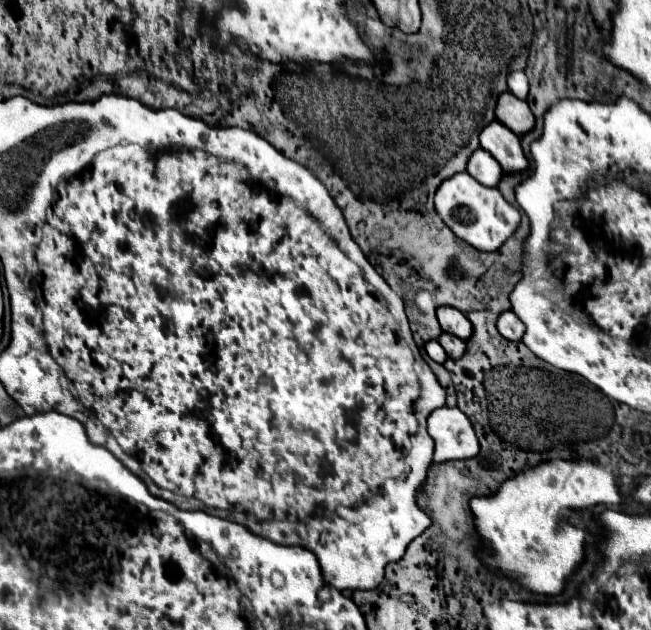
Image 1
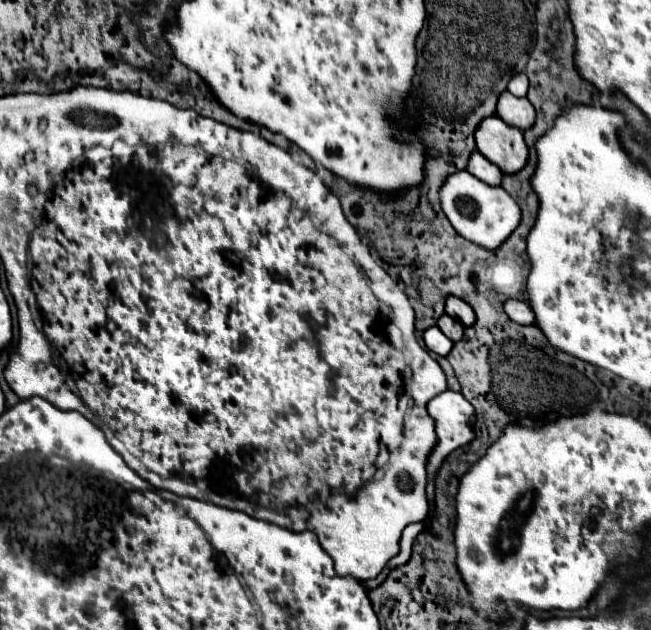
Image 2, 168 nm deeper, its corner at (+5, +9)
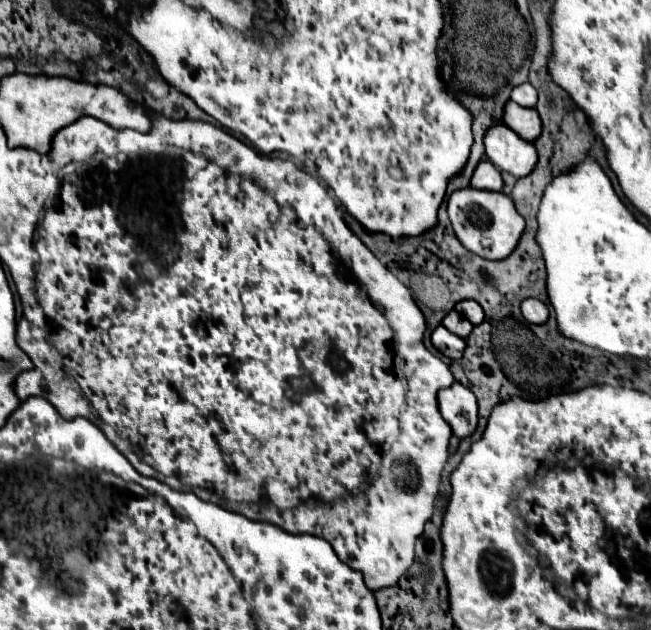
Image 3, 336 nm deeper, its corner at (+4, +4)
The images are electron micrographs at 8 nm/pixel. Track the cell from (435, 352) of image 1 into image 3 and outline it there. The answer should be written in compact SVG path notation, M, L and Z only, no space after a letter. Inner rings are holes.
M438 326L432 332L432 344L436 350L440 350L446 358L450 358L452 362L458 362L462 358L462 352L466 348L466 342L462 338L458 338L456 334L448 332L444 326Z

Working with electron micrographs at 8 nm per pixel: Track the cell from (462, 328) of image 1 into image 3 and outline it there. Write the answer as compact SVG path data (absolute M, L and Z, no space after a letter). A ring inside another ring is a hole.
M462 300L454 308L458 310L458 314L464 314L464 318L470 320L474 326L482 324L482 320L484 320L484 312L482 312L480 304L474 302L474 300Z

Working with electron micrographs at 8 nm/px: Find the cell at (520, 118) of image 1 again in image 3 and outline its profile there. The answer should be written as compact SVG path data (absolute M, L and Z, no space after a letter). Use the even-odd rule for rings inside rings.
M508 102L504 110L504 124L510 126L520 138L526 138L528 142L534 142L542 132L540 116L534 108L518 106L516 102Z

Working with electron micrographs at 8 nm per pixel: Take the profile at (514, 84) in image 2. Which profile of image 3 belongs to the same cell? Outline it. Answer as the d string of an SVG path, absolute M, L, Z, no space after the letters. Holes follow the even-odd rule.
M524 82L524 84L520 84L520 86L516 86L512 90L512 96L510 98L516 104L520 104L520 106L534 108L534 104L536 104L536 90L534 90L534 86L530 82Z

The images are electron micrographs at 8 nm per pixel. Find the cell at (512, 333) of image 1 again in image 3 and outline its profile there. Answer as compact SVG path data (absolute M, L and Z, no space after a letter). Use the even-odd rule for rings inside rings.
M536 298L524 300L522 306L520 306L520 310L522 310L524 320L530 322L530 324L544 324L548 320L548 308L546 308L546 304L540 302L540 300L536 300Z

